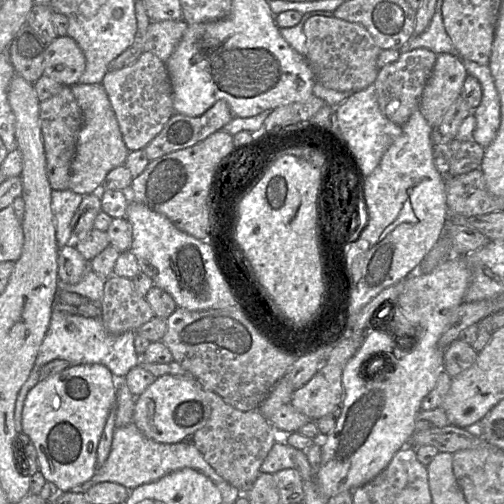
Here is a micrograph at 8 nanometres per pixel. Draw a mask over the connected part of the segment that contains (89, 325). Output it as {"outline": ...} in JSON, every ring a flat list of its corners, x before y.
{"outline":[[53,306,50,323,39,348,34,366,26,382,22,385,15,404,14,419,16,432,22,433,22,411,28,392,41,380,40,369,54,359,62,359,70,365,101,364,106,366,114,377,124,379,130,369,140,364,141,356,134,346,135,331,118,335,109,333,101,318,84,317,79,314,67,314]]}

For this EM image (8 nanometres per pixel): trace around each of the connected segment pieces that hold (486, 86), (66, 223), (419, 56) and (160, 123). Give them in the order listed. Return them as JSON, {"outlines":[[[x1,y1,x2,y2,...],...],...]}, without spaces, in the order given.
{"outlines":[[[461,59,468,75,475,77,482,88,482,99,473,110,476,120,472,139,487,148,494,140,500,127,500,98,489,66]],[[52,190,51,208,55,218,55,235,59,249,73,241,71,220,83,195,72,190]],[[416,48,400,53,397,60,379,69,374,82,381,113,391,122,402,126,411,114,420,109,424,87,431,75,437,54,427,48]],[[144,51,135,62,126,67,108,70,102,85,129,151,144,149,175,114,172,84,166,63,150,51]]]}

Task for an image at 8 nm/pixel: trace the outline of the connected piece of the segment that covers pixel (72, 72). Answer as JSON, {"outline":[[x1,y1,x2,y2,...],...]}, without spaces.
{"outline":[[58,36,48,44,44,59,44,74,64,86,79,82,86,59,77,42,70,36]]}

